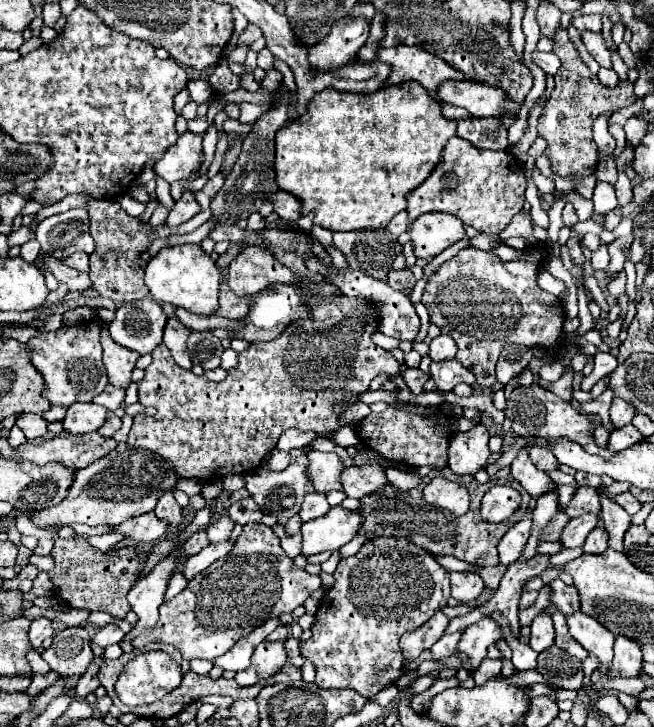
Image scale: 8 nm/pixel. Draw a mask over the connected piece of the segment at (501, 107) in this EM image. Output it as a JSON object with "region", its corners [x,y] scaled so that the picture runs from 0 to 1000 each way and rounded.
{"region":[[[679,110],[670,118],[670,132],[676,140],[713,149],[722,160],[746,162],[768,160],[774,154],[792,157],[795,146],[780,143],[774,129],[758,118],[743,118],[728,110]]]}

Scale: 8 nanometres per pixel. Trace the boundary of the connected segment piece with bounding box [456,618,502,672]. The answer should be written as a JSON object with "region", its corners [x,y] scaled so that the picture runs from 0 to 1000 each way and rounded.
{"region":[[[740,850],[722,861],[716,861],[700,883],[700,897],[713,902],[709,919],[725,924],[731,913],[740,908],[743,894],[749,886],[761,883],[768,878],[768,861],[755,856],[752,850]]]}

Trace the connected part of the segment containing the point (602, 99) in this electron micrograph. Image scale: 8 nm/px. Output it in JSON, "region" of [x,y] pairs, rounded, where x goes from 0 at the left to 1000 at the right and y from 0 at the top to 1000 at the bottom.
{"region":[[[856,39],[847,50],[847,72],[853,74],[859,91],[847,105],[847,124],[832,146],[823,165],[823,184],[838,193],[838,204],[832,206],[844,223],[847,239],[859,245],[872,245],[875,250],[890,250],[905,242],[914,226],[914,201],[905,193],[905,173],[917,157],[927,151],[948,151],[966,146],[972,140],[969,116],[963,110],[948,110],[945,118],[924,118],[890,85],[884,69],[869,55],[869,44]]]}

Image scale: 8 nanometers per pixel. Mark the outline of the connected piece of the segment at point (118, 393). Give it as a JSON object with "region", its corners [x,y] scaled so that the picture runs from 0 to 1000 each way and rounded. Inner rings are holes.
{"region":[[[165,528],[165,531],[144,547],[147,556],[153,556],[153,558],[171,564],[171,567],[180,561],[180,556],[183,556],[187,550],[190,550],[190,536],[187,536],[187,534],[177,534],[177,531],[171,531],[171,528]]]}

